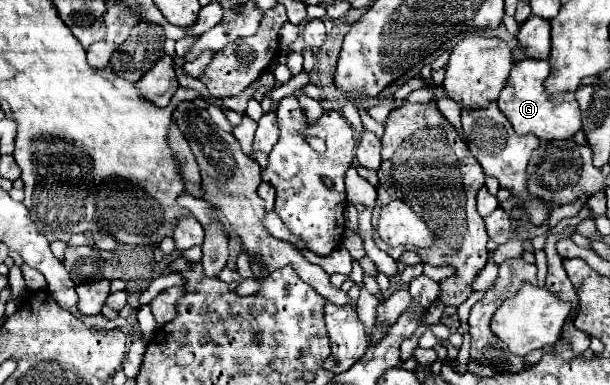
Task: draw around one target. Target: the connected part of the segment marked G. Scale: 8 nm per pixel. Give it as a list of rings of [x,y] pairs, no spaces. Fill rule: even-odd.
[[[538,59],[516,61],[498,97],[498,109],[508,117],[518,135],[532,133],[542,141],[570,139],[574,133],[582,129],[580,107],[574,99],[574,93],[560,93],[560,95],[546,93],[544,77],[548,77],[548,73],[550,73],[548,61],[538,61]]]

